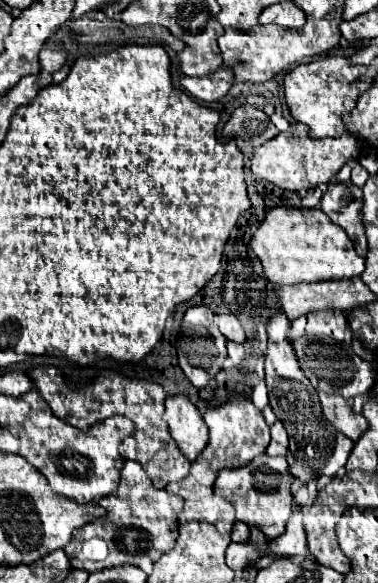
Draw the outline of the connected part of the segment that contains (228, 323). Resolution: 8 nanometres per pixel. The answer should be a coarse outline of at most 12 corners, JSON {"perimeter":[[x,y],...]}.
{"perimeter":[[235,315],[217,317],[219,331],[233,343],[245,343]]}

